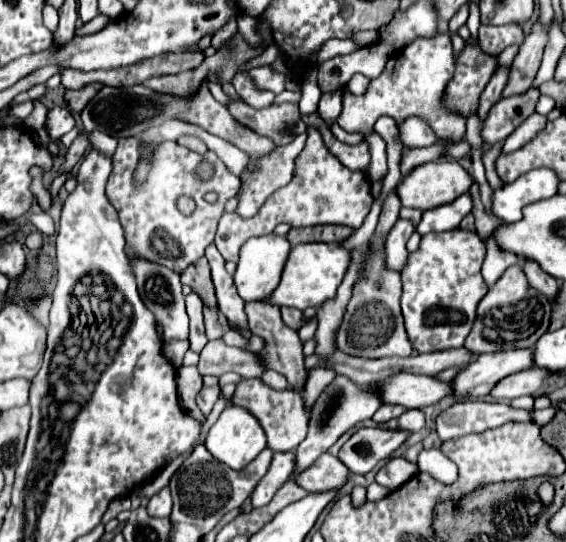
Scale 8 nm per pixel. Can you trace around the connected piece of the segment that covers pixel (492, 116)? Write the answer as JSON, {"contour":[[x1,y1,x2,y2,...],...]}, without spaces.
{"contour":[[529,88,519,96,499,100,499,104,491,108,487,120,483,122,483,142,489,146,503,142,523,120,527,120,535,112,539,96,541,92,537,88]]}

